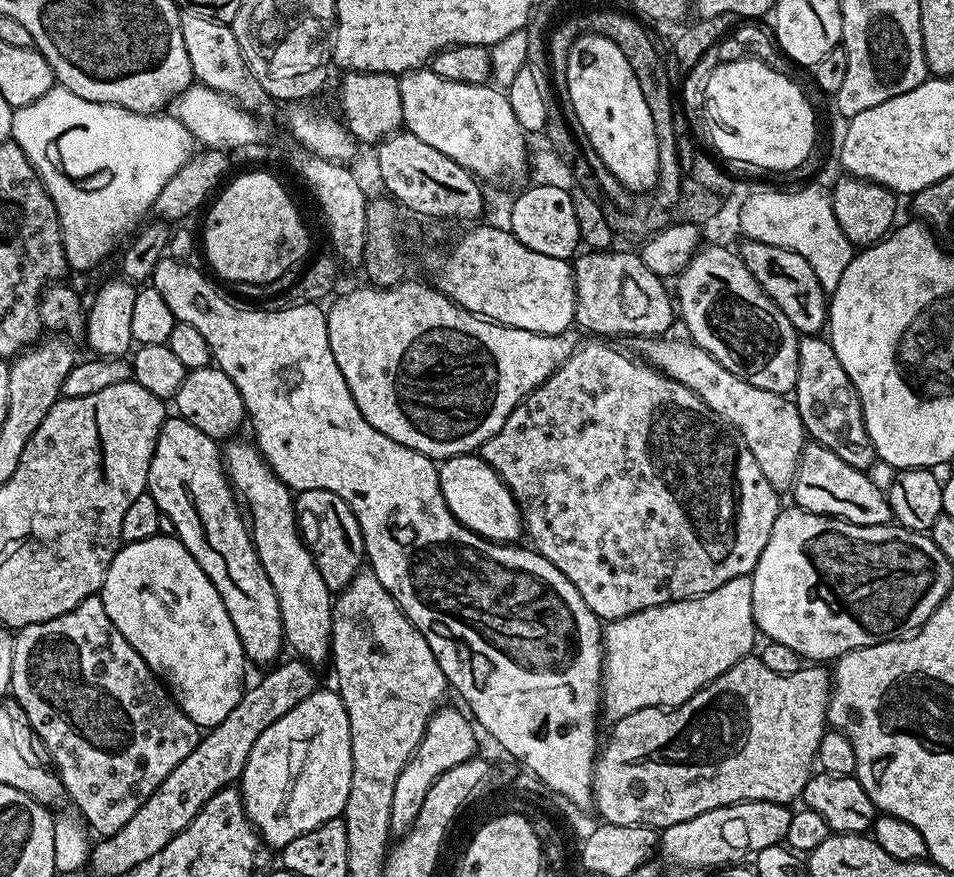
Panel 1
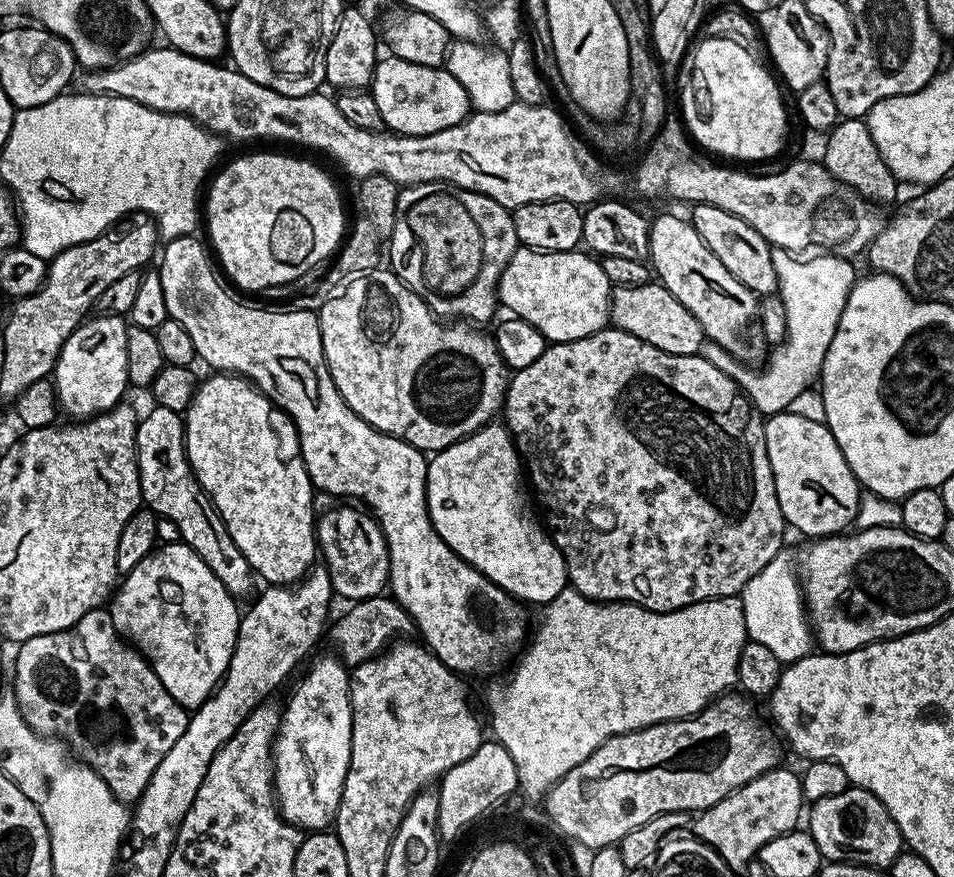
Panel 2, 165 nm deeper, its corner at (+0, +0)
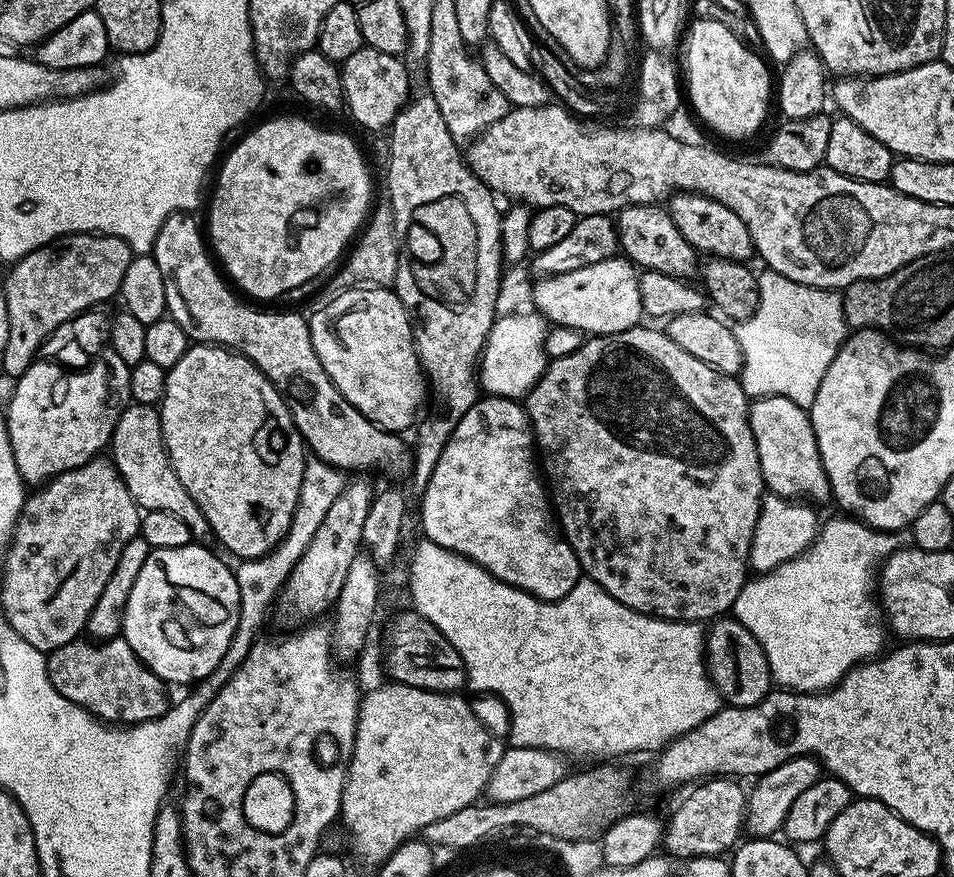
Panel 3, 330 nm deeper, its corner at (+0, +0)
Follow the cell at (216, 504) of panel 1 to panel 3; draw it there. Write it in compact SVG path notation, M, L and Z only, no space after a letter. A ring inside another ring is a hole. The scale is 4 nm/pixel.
M132 402L124 409L112 431L110 459L140 509L144 512L166 510L170 514L178 514L178 518L190 526L197 541L204 542L212 536L212 527L206 522L198 502L190 498L170 462L168 451L164 448L160 414L153 405Z

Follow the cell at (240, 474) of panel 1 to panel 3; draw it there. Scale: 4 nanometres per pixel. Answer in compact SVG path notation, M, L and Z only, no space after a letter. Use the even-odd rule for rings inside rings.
M193 343L182 354L179 362L174 362L174 366L167 369L166 390L164 397L160 399L158 411L160 421L162 422L162 438L164 439L164 448L168 451L170 462L190 498L198 502L206 522L212 527L212 536L220 539L234 555L241 561L258 559L260 556L268 554L280 543L291 525L291 519L294 518L295 507L298 506L299 487L302 486L303 468L306 461L306 445L292 420L292 412L288 408L288 401L280 395L280 392L272 383L264 377L264 372L253 360L247 360L241 352L231 348L225 348L219 344L201 344Z

